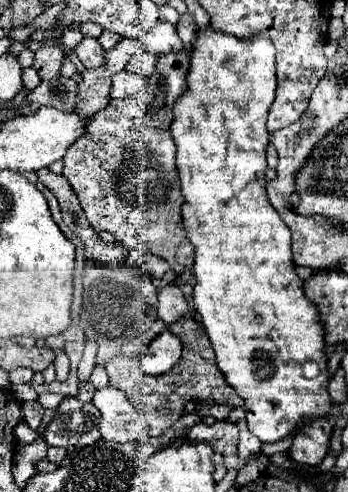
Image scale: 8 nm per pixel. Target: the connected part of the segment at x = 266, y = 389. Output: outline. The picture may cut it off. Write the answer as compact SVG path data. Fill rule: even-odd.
M201 31L193 43L193 57L191 57L191 67L189 67L189 89L185 91L185 95L177 101L175 105L175 119L169 127L175 147L177 147L177 177L179 177L179 185L181 185L181 195L185 199L183 207L181 207L181 217L187 229L187 235L195 247L195 265L193 265L193 273L195 273L195 287L193 287L193 305L201 317L201 323L213 343L215 355L217 355L217 367L221 369L221 373L225 373L225 379L231 387L237 389L237 393L245 399L245 409L247 409L247 425L249 429L263 441L263 443L275 443L279 439L283 439L289 433L295 433L301 425L305 425L307 421L325 417L331 413L331 397L327 393L327 385L329 385L329 375L325 373L327 369L327 357L323 355L323 347L325 343L321 341L321 325L317 325L317 309L313 309L313 305L309 305L309 301L305 301L305 295L301 293L303 281L295 275L293 271L293 259L291 259L291 233L287 229L287 225L283 223L283 219L279 217L279 213L273 209L273 205L269 203L267 197L267 179L265 179L265 169L267 169L267 145L269 145L269 131L265 127L267 123L267 113L271 109L271 103L275 99L275 89L277 89L277 77L275 77L275 49L273 43L267 37L251 37L251 39L237 39L233 35L221 33L221 31ZM305 361L317 361L321 367L321 373L315 379L307 379L303 377L301 365Z

